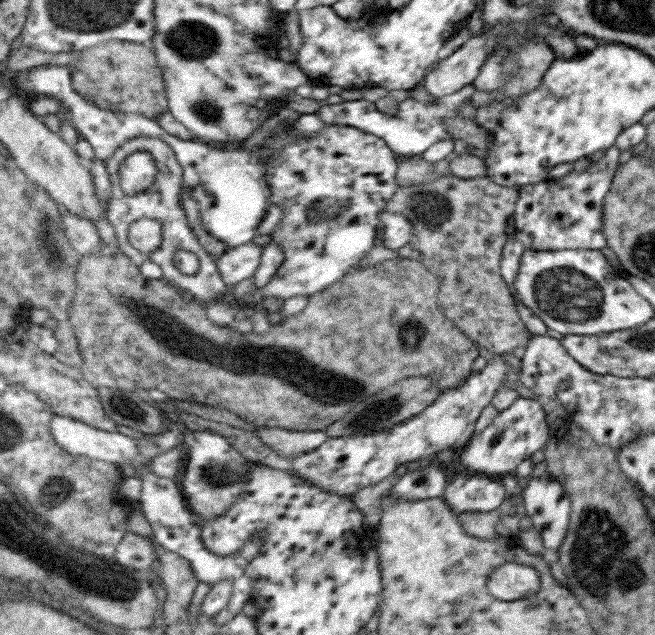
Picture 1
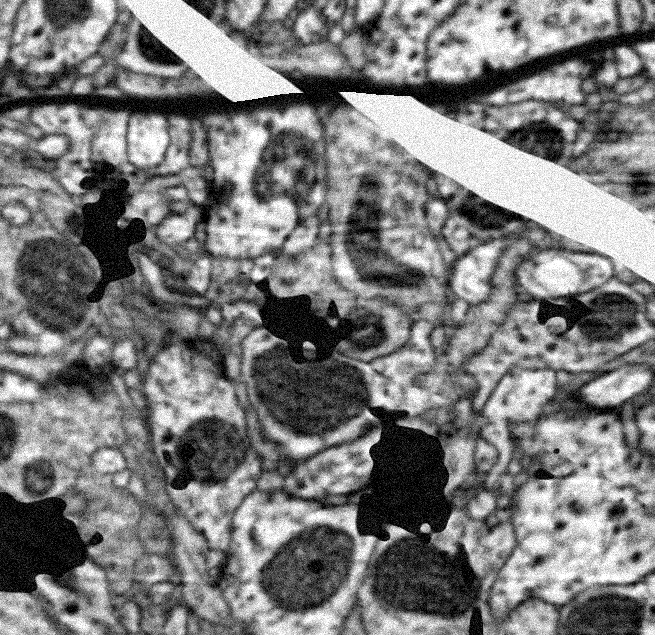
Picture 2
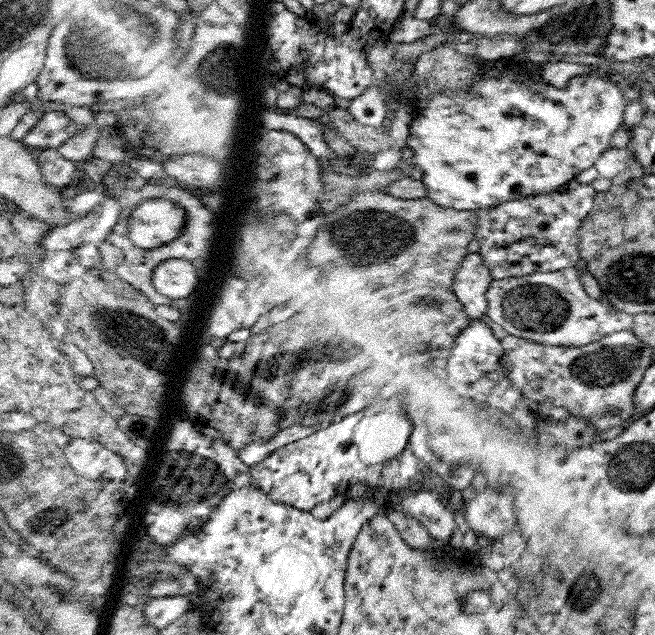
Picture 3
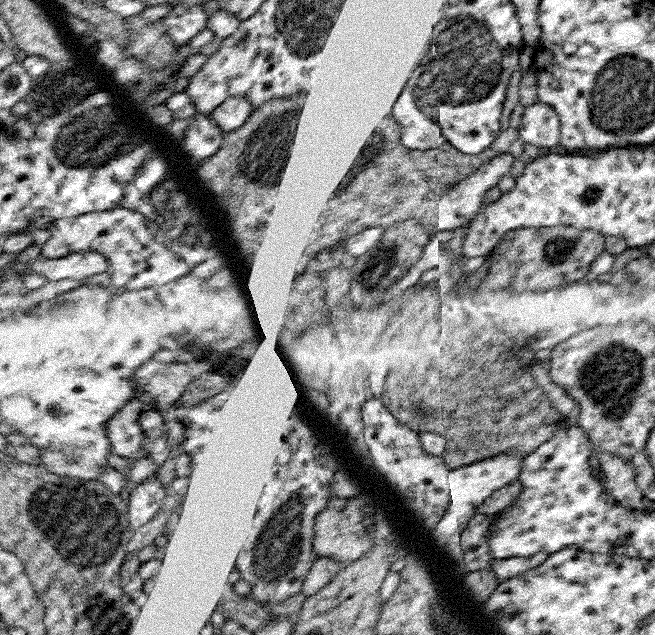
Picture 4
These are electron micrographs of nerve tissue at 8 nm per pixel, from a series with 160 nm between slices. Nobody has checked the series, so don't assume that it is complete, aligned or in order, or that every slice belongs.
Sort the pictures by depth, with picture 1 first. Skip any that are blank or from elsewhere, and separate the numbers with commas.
1, 3, 2, 4

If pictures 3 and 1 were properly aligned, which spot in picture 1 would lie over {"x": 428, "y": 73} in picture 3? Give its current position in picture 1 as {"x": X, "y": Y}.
{"x": 490, "y": 52}

